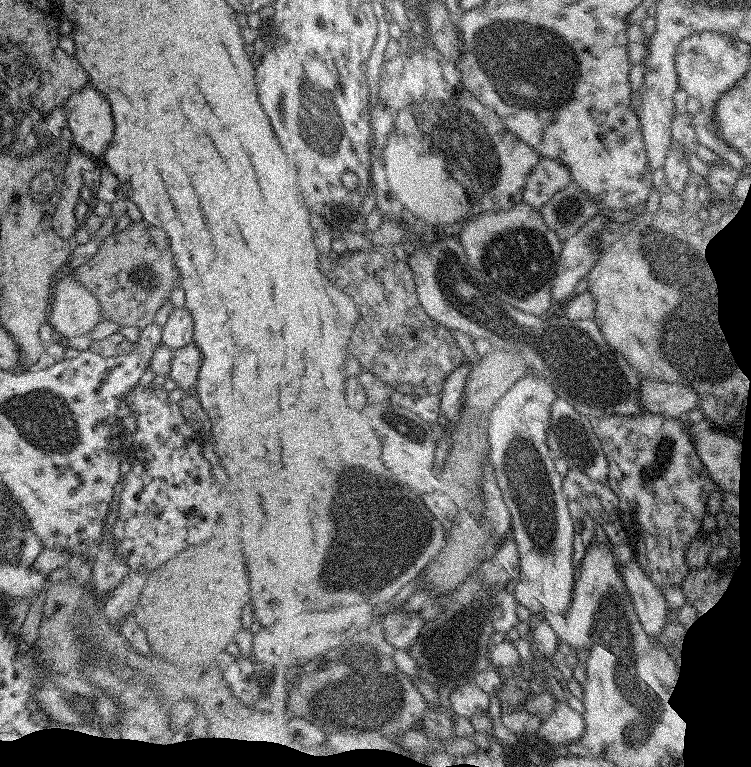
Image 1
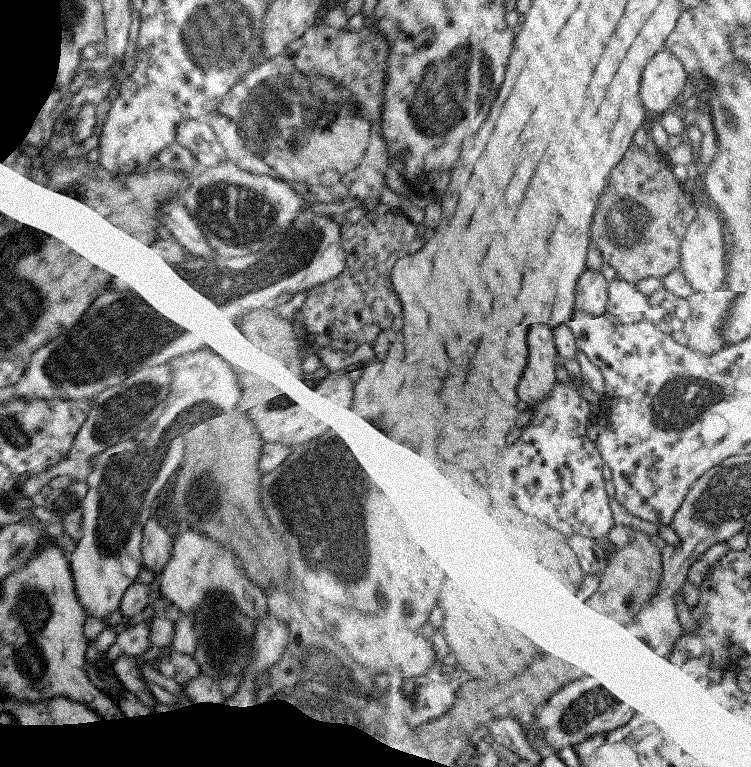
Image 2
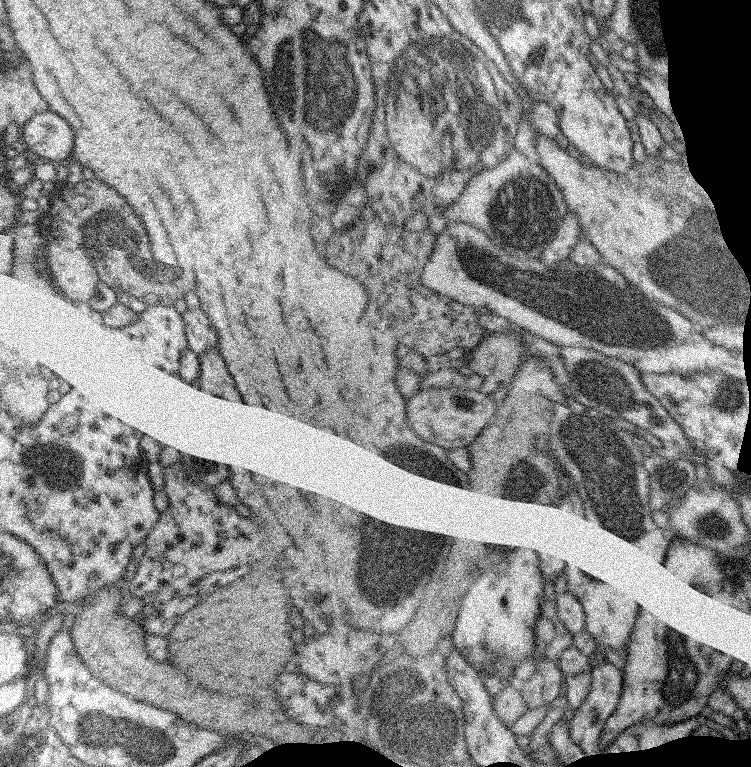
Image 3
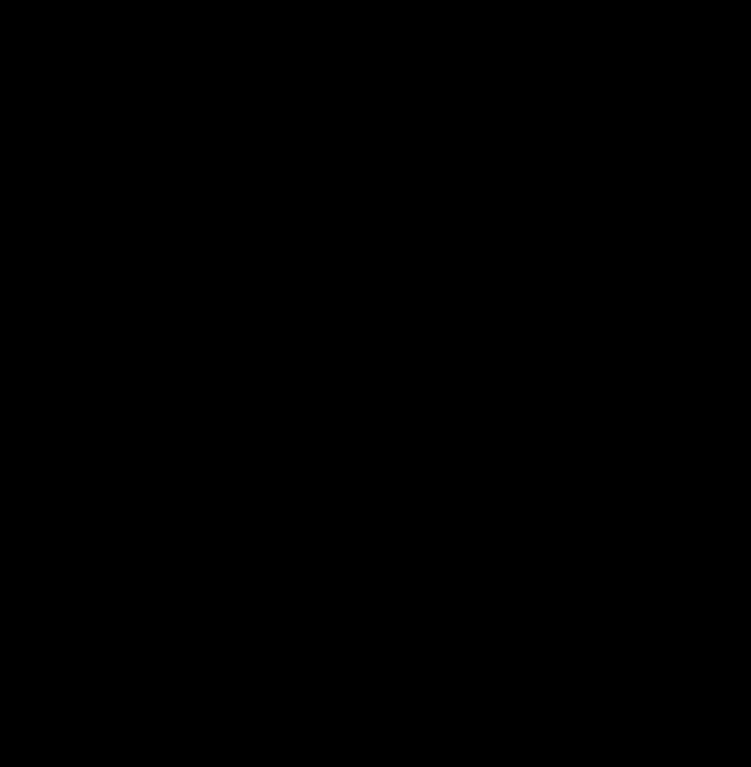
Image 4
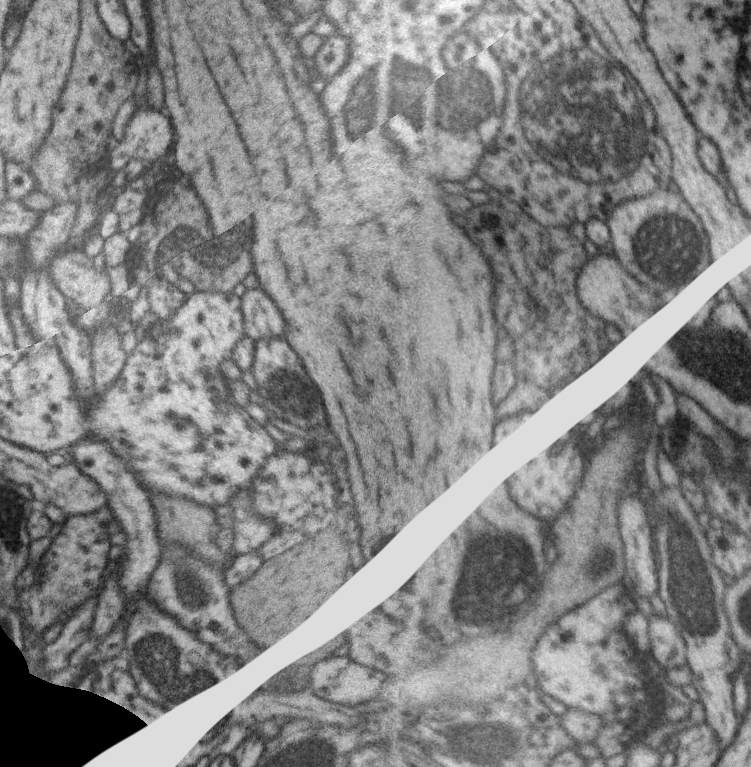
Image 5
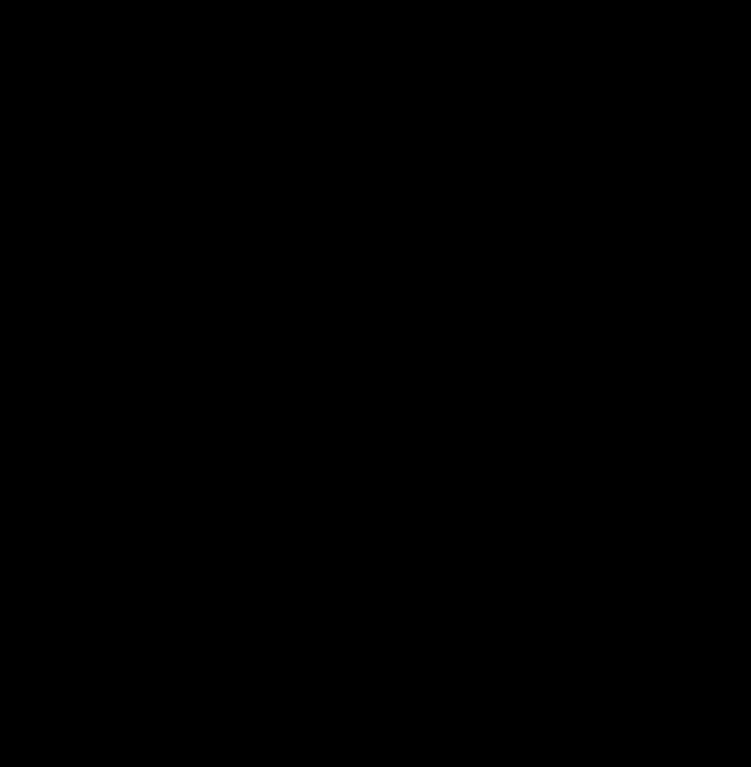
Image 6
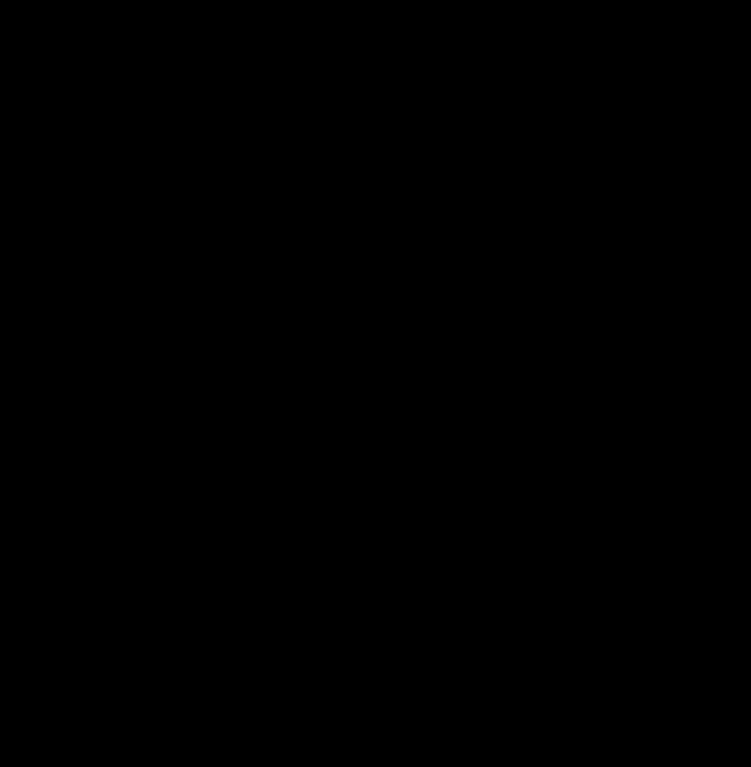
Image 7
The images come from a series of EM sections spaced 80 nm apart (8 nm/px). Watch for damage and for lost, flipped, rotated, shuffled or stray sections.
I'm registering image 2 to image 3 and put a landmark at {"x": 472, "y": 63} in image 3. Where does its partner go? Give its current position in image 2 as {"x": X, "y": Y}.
{"x": 262, "y": 91}

